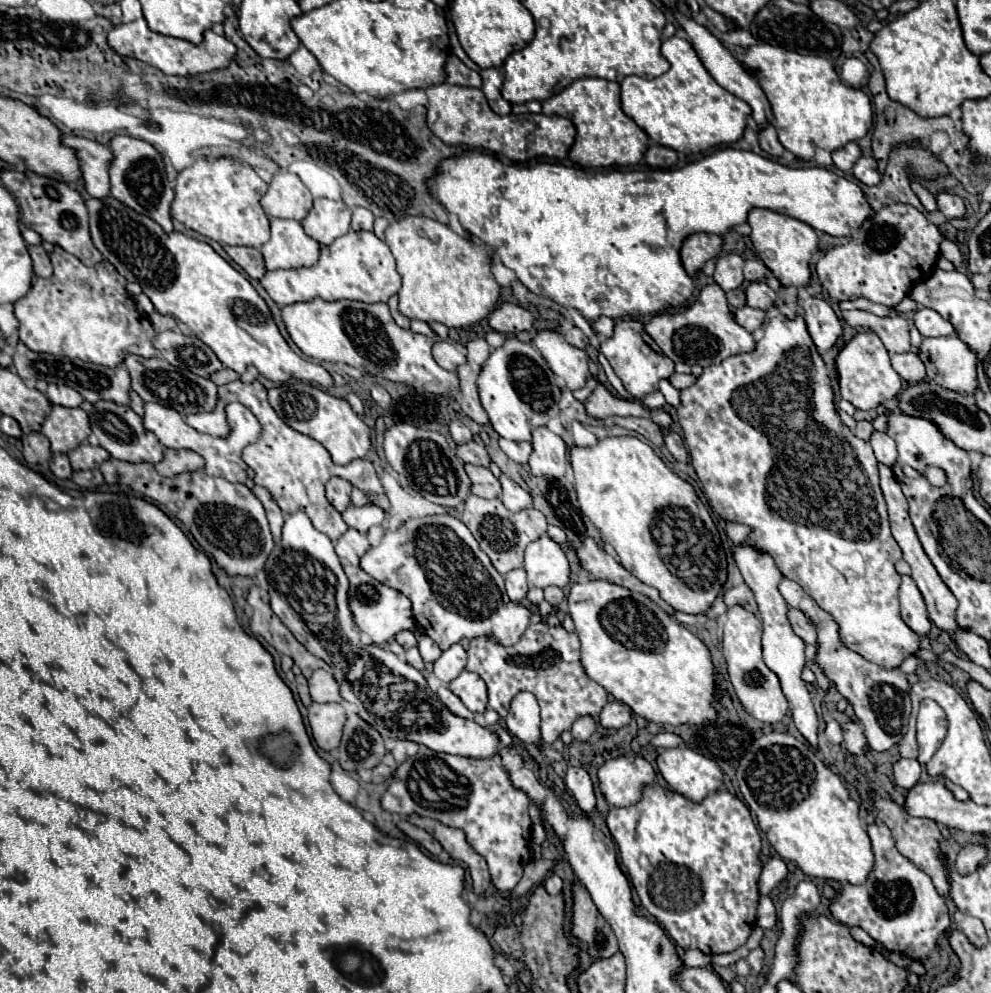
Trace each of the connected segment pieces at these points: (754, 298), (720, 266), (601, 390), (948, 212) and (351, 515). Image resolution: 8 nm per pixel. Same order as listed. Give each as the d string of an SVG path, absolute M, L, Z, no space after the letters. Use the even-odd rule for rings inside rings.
M765 281L749 283L745 295L747 295L749 307L757 307L757 309L763 309L763 311L769 311L777 301L777 293Z
M725 253L717 259L717 267L713 273L715 283L723 289L723 291L731 291L731 289L739 289L743 285L743 259L735 253Z
M603 385L595 387L595 391L585 401L585 405L593 417L609 417L609 413L613 413L613 415L643 415L643 417L647 415L645 407L641 407L633 401L613 397L613 393L609 393ZM639 409L643 409L643 411L639 411Z
M941 193L937 197L937 207L939 211L951 221L951 219L961 219L965 215L965 201L959 195L951 195L951 193Z
M367 503L365 507L355 507L351 505L345 513L343 513L343 519L349 527L357 529L357 531L369 531L369 527L373 525L379 525L383 519L385 519L385 513L383 509L379 509L377 505L373 503Z

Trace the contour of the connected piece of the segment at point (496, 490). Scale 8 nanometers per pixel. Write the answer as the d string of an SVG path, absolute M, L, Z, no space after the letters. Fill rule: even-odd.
M465 465L465 471L469 473L469 479L473 483L473 493L483 499L495 499L501 495L501 485L497 477L489 469L481 469L475 465Z

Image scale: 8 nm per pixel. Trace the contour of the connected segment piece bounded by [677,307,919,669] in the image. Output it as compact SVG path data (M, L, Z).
M801 307L797 309L795 317L791 317L791 319L787 315L775 315L773 319L769 319L769 323L765 325L765 335L757 343L757 349L753 353L733 355L733 357L727 357L719 365L705 367L701 377L697 377L695 385L681 391L681 403L677 407L677 417L679 417L679 425L683 429L687 449L689 449L691 465L697 471L697 477L703 485L703 491L707 495L711 509L723 521L745 523L751 527L751 533L745 539L747 545L769 553L773 557L777 569L785 577L789 577L791 581L797 581L805 589L805 593L809 593L817 601L817 605L833 617L833 621L837 623L839 633L841 633L841 643L845 647L849 647L851 651L863 655L867 661L881 665L885 669L899 667L901 661L909 653L915 655L919 651L919 635L913 629L909 629L899 615L897 589L901 583L901 575L895 571L895 563L901 559L901 549L891 535L887 505L885 505L885 499L883 499L883 493L879 487L877 459L873 457L871 445L867 441L855 437L853 431L847 425L843 425L843 421L839 419L839 413L835 407L835 389L833 389L829 369L827 369L825 361L821 359L809 331L807 331Z

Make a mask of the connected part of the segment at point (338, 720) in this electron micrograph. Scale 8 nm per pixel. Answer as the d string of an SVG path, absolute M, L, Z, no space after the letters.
M311 703L307 719L315 743L325 751L337 749L341 741L341 729L347 719L345 709L339 703Z

